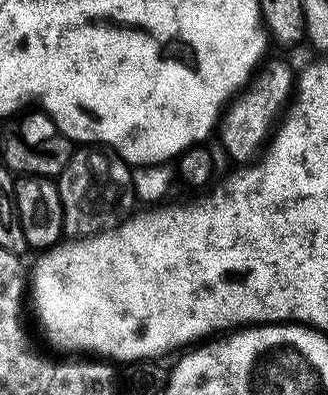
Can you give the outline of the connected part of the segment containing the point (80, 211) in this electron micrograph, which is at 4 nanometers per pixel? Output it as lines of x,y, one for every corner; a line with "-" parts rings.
100,149
73,150
66,169
58,176
64,214
64,235
76,241
103,235
133,214
138,200
132,187
132,171
119,158

